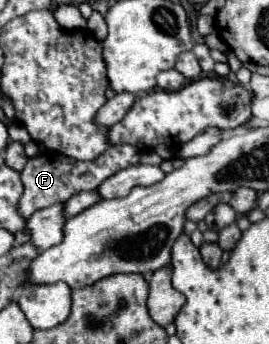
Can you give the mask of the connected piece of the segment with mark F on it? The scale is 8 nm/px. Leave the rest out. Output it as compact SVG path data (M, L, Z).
M114 145L108 147L106 153L98 155L94 161L74 161L72 157L58 155L58 153L40 153L30 157L26 167L20 171L20 179L24 185L22 197L18 201L18 213L28 219L34 211L50 207L54 203L62 203L70 199L74 193L96 189L104 179L114 175L120 169L136 165L140 161L140 149L134 145Z

